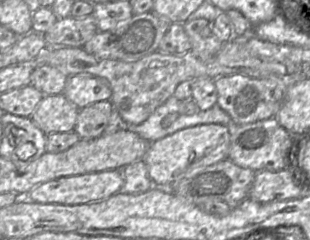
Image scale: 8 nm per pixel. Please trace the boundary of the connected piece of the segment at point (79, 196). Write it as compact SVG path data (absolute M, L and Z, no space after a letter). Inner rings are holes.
M112 169L50 180L36 186L22 198L38 203L88 204L120 192L123 184L123 170Z

